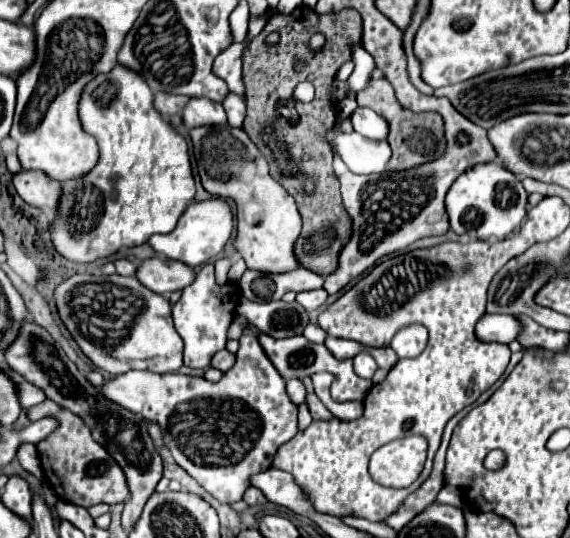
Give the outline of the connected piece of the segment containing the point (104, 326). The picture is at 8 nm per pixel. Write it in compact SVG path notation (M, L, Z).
M73 275L61 281L53 295L61 321L91 359L91 363L107 373L119 375L131 369L145 369L151 373L173 373L183 365L183 339L173 327L171 307L163 295L157 295L143 287L135 277L123 275Z

